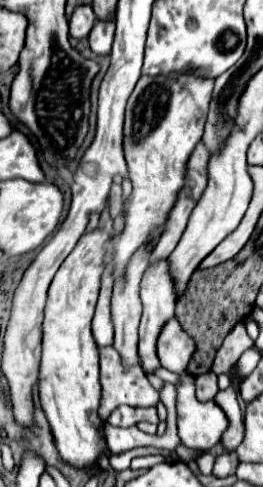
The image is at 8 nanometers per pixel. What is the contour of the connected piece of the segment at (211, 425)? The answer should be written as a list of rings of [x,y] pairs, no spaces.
[[[180,378],[178,384],[178,436],[182,444],[194,450],[210,450],[220,442],[228,428],[228,418],[214,400],[198,402],[190,392],[190,378]]]

